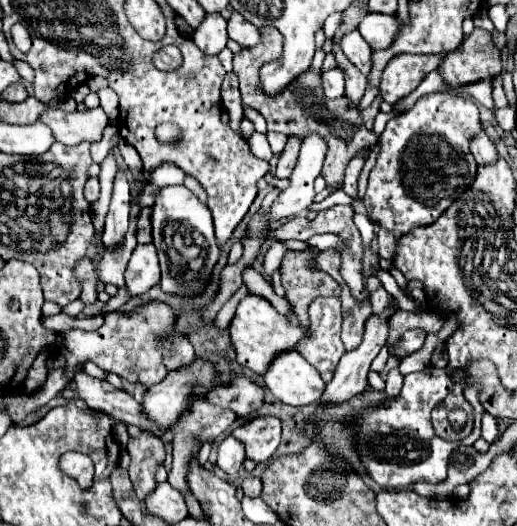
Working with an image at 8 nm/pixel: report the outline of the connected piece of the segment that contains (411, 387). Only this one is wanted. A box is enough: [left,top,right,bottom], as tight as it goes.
[355,366,481,488]

